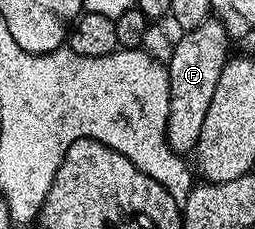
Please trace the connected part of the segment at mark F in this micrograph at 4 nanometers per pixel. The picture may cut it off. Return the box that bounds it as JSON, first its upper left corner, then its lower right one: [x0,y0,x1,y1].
[165,18,229,156]

